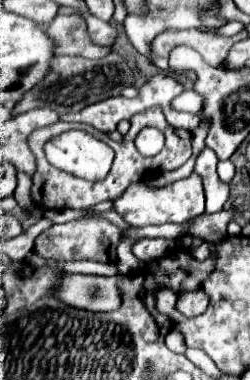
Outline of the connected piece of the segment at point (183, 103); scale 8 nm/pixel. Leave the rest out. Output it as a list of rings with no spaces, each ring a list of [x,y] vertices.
[[[189,88],[189,90],[185,90],[181,96],[177,96],[177,98],[171,102],[171,106],[173,106],[175,110],[191,112],[191,114],[201,116],[203,106],[205,106],[205,98],[203,98],[199,92],[195,92],[193,88]]]

